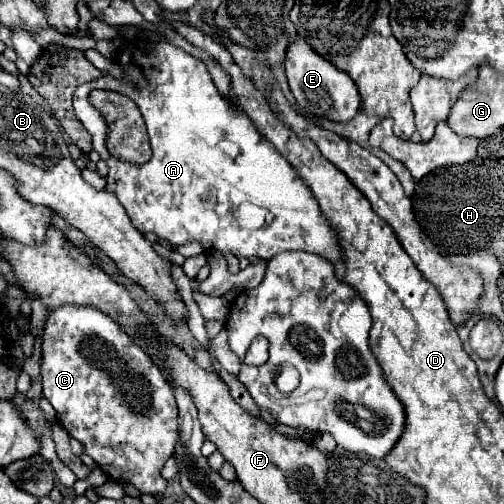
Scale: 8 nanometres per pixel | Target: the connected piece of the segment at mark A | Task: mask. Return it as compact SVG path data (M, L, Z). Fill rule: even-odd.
M160 41L150 51L136 45L128 47L128 51L122 51L118 57L118 65L124 79L104 75L102 79L84 83L74 91L74 113L92 133L92 147L110 167L106 191L118 197L140 233L156 233L158 237L176 245L198 241L206 253L216 249L222 255L238 253L242 257L272 259L282 251L310 251L330 259L332 263L340 261L336 235L322 217L316 199L310 195L310 189L298 177L294 167L276 151L276 147L260 137L250 119L246 119L244 111L228 105L200 59L166 41ZM92 89L118 91L138 105L152 145L152 159L146 165L124 165L106 151L106 123L88 103L88 93Z

